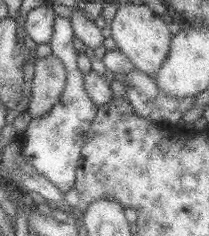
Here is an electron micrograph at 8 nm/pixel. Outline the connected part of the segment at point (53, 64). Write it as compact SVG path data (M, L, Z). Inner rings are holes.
M54 54L35 61L35 73L31 89L31 100L27 111L33 119L48 115L55 103L58 103L66 87L66 66Z

